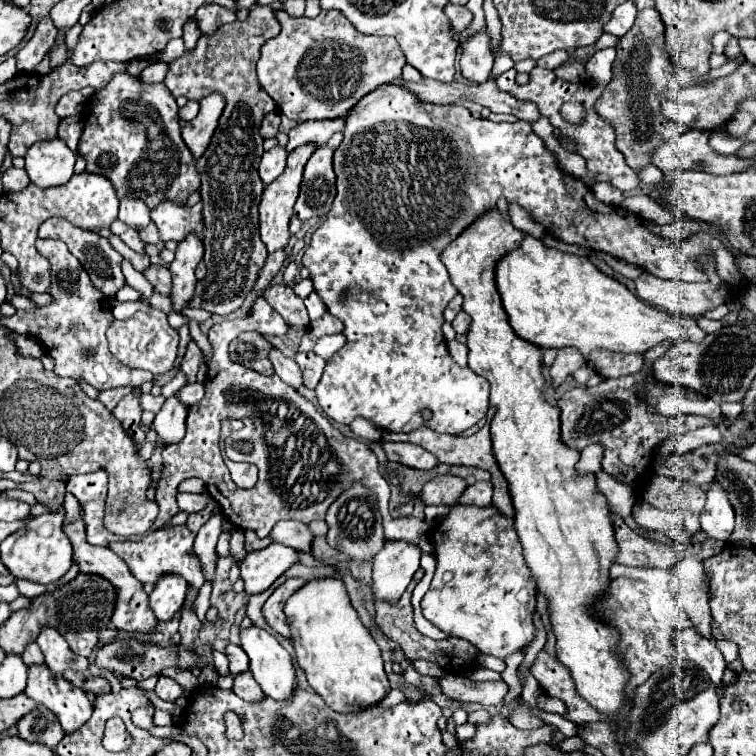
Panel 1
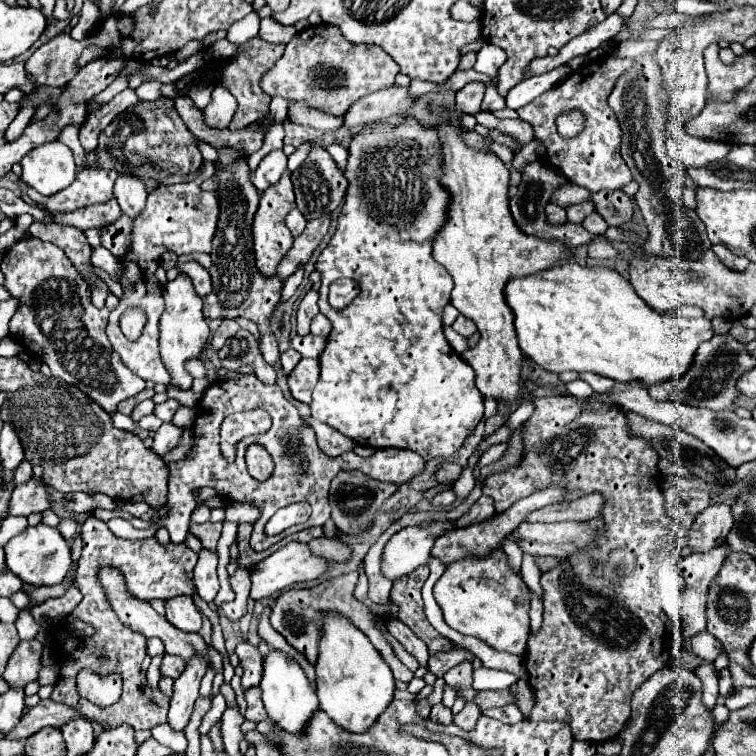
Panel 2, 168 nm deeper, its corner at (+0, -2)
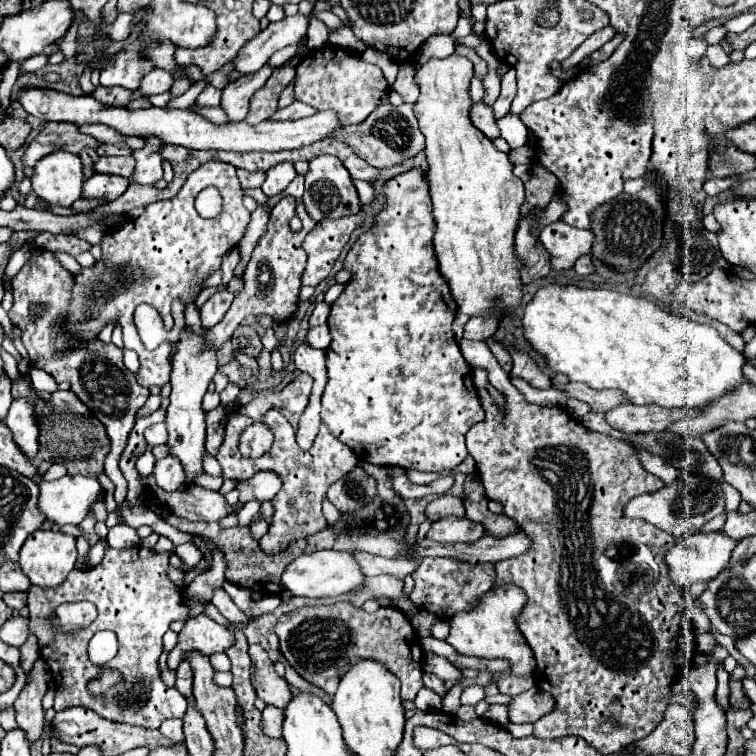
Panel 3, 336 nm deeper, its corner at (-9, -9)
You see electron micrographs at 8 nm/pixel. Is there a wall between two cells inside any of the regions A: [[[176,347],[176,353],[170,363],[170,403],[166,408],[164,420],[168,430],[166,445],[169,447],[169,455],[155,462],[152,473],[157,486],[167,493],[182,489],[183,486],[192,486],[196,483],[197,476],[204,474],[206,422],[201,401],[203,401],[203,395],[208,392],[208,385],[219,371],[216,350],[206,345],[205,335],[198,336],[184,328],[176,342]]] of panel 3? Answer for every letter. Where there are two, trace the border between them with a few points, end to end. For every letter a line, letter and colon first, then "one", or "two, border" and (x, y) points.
A: two, border (169, 455), (173, 455), (183, 467), (183, 485)

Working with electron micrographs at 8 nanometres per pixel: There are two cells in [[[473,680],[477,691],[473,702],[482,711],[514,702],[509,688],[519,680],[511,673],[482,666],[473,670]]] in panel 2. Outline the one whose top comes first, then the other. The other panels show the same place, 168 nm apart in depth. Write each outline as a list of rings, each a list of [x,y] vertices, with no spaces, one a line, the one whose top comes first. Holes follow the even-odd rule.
[[[484,666],[473,670],[473,680],[475,691],[509,689],[515,681],[519,681],[511,673]]]
[[[509,689],[502,690],[482,690],[477,691],[473,702],[475,705],[485,711],[486,709],[502,707],[508,703],[514,702],[514,697]]]

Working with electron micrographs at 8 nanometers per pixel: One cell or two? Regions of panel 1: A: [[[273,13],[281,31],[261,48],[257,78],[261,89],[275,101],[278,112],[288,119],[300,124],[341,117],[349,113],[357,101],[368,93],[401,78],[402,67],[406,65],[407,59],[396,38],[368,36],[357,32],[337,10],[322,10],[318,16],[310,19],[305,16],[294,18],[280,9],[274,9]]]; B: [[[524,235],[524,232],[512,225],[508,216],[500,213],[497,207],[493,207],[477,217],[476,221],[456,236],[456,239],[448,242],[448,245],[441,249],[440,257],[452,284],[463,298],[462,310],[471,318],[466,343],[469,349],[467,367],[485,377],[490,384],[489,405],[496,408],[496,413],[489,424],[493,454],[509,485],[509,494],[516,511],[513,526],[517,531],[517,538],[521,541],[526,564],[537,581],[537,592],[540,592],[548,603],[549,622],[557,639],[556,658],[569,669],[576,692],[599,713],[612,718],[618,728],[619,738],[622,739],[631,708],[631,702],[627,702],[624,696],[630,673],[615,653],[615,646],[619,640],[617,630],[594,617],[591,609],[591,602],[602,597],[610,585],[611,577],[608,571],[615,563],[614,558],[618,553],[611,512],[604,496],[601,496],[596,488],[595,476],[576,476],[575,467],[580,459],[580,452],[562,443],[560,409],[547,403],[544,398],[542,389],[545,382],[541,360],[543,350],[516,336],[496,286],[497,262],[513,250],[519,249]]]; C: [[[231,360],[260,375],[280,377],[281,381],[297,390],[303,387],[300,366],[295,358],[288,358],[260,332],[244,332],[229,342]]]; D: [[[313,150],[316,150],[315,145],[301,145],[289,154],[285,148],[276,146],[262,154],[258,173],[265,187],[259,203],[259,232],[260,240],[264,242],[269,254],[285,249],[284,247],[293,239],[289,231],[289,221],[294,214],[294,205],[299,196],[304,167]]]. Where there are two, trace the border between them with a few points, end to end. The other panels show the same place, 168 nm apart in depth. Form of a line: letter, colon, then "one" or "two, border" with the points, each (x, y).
A: one
B: one
C: two, border (272, 346), (268, 352), (268, 360), (274, 373)
D: two, border (288, 153), (283, 171), (265, 185)

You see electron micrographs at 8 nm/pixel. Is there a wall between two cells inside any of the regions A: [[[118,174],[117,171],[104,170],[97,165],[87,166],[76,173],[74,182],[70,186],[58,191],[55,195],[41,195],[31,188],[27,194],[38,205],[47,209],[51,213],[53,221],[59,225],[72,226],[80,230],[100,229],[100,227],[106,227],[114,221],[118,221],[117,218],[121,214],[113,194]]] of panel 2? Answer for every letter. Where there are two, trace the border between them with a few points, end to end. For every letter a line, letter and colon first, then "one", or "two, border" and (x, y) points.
A: two, border (114, 200), (83, 206), (68, 212), (55, 212), (52, 215)

